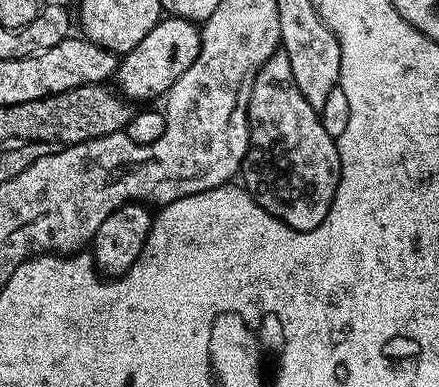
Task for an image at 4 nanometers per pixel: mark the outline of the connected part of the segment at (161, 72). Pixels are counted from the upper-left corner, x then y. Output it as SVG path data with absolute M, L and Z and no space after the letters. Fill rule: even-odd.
M176 16L162 17L155 28L151 28L151 32L147 32L147 36L143 36L135 48L131 48L131 52L120 55L115 75L116 89L134 104L149 104L152 98L160 99L168 95L175 80L179 80L179 76L183 76L183 72L195 64L200 47L201 31L198 23Z

